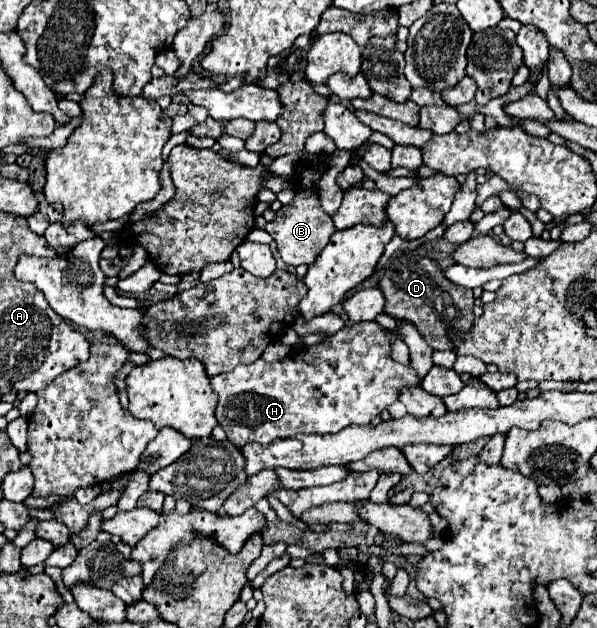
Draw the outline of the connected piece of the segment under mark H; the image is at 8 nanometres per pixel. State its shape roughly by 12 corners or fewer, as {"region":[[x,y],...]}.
{"region":[[378,322],[210,378],[228,440],[370,424],[420,378]]}

